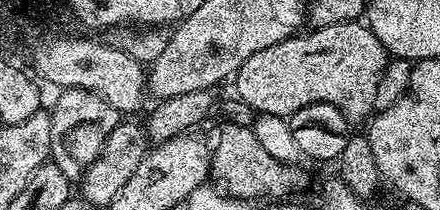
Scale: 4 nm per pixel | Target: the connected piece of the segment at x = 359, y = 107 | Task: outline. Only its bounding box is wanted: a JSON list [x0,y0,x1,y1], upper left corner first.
[235,19,390,123]

